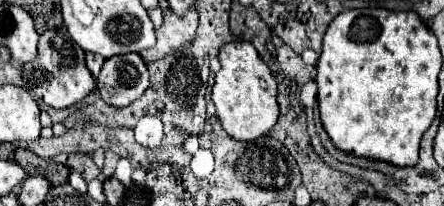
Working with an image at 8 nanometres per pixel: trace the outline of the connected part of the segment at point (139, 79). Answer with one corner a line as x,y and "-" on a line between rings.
130,53
106,59
96,79
96,87
108,105
126,107
144,95
148,81
144,59
136,53

